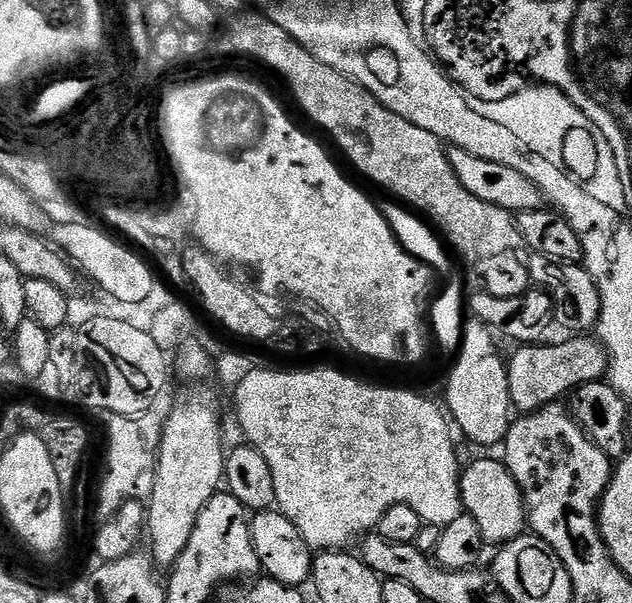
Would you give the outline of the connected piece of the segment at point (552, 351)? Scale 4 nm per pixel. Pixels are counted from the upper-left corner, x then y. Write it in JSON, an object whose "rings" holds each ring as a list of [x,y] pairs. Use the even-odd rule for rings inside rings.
{"rings":[[[566,339],[570,340],[564,341],[563,344],[539,342],[515,347],[514,357],[509,357],[506,373],[508,374],[510,402],[519,413],[535,412],[544,406],[561,401],[566,398],[562,396],[568,395],[569,397],[583,384],[602,380],[607,375],[610,357],[607,356],[605,348],[597,339]]]}

